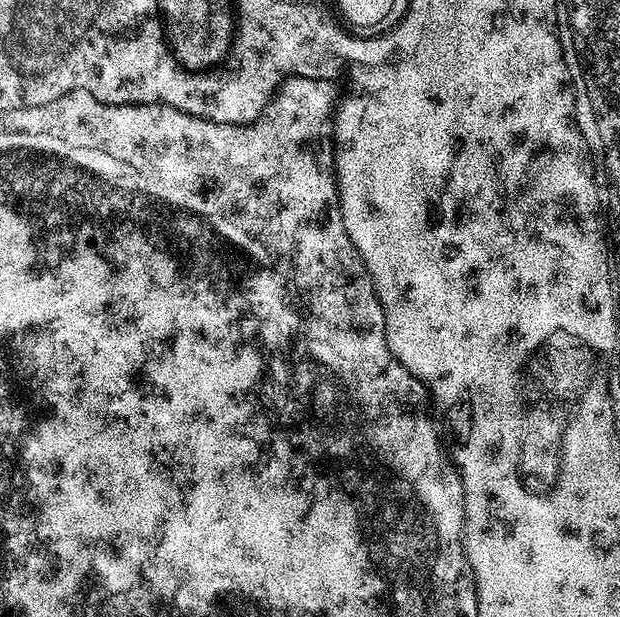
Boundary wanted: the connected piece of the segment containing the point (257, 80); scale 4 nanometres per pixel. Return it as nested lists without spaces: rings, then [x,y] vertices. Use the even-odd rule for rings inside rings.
[[[245,64],[229,71],[214,71],[209,76],[184,75],[176,80],[164,80],[164,96],[172,96],[172,106],[178,111],[215,124],[253,124],[273,99],[274,85],[268,72],[260,71],[260,64]]]

